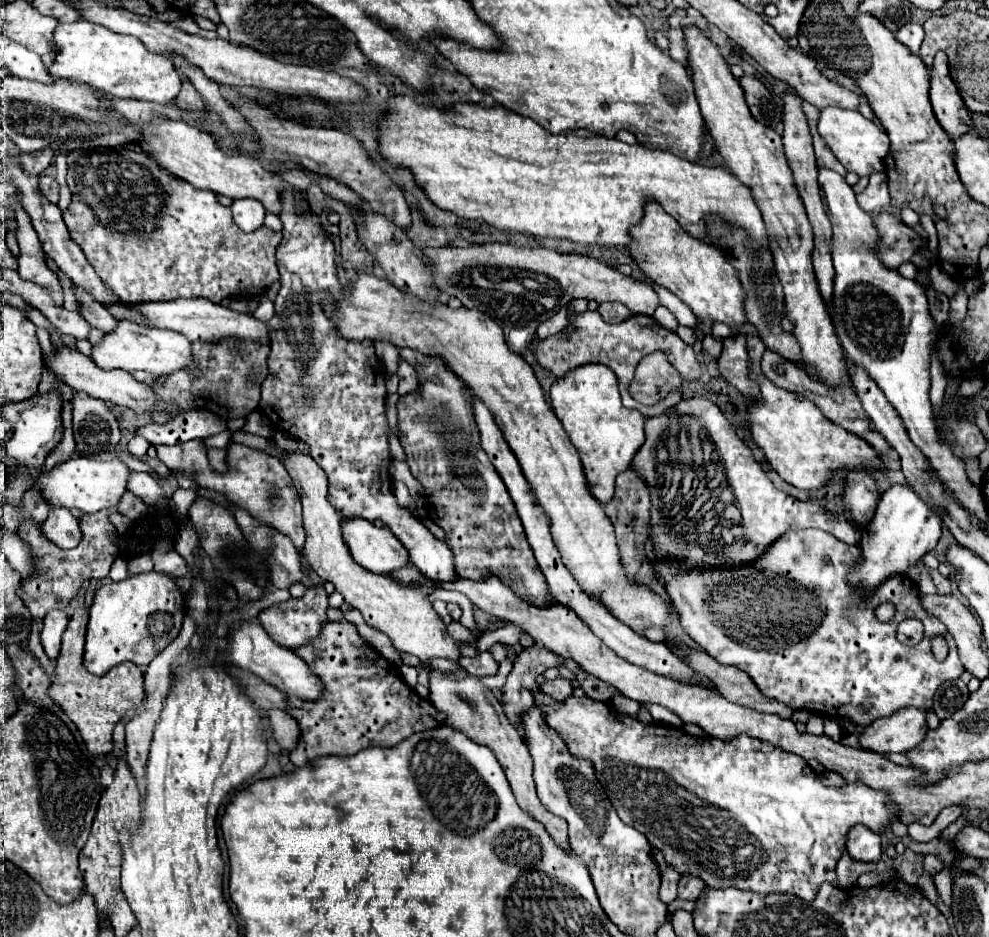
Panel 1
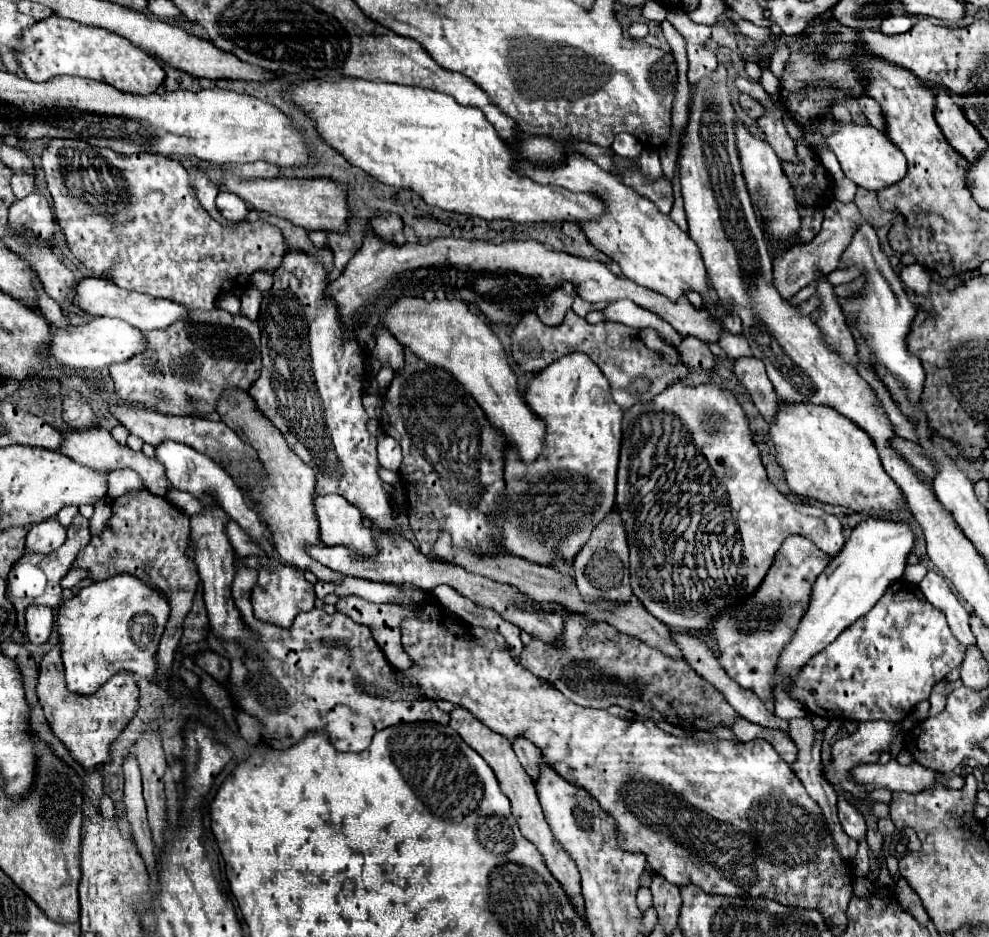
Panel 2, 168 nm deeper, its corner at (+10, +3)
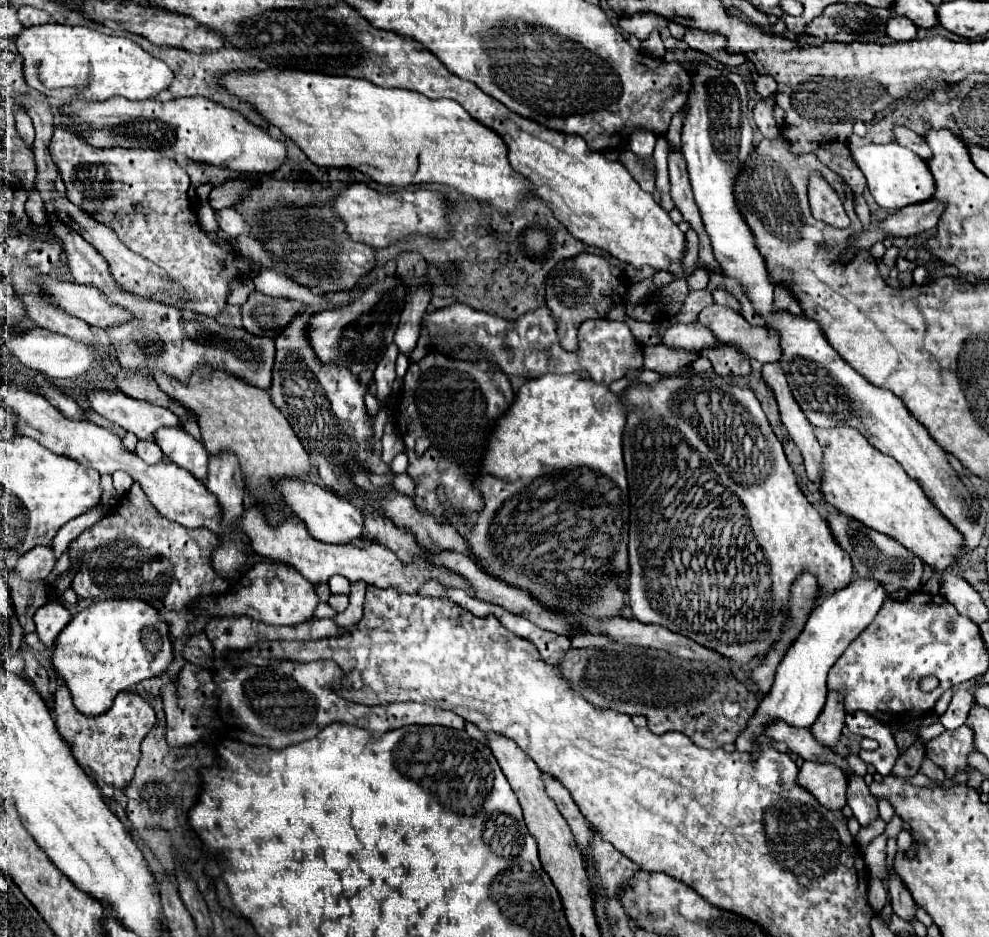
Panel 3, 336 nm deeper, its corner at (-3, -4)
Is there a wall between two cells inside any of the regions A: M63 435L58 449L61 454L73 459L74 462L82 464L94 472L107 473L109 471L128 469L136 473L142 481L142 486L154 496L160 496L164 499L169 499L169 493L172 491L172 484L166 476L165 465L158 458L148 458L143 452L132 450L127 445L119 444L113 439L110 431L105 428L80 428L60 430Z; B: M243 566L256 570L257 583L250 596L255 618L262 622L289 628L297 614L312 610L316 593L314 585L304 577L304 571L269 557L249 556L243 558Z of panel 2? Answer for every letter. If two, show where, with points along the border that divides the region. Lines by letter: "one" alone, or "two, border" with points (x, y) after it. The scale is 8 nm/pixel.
A: one
B: one

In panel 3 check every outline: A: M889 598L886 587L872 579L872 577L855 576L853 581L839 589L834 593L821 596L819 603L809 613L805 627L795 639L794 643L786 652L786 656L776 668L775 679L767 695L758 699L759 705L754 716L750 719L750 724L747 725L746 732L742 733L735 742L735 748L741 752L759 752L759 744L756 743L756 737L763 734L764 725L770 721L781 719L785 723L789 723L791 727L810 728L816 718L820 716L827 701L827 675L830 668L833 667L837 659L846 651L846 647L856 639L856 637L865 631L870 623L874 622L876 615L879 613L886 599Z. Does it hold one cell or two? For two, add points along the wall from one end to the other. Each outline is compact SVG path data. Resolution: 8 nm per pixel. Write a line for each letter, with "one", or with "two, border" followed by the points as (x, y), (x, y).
A: one

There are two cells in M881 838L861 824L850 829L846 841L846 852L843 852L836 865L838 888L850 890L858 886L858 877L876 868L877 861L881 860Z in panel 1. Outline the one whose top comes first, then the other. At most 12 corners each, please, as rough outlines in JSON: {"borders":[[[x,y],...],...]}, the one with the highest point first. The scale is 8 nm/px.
{"borders":[[[864,825],[851,828],[846,853],[851,860],[876,864],[882,837]],[[843,852],[836,865],[836,886],[850,890],[858,886],[862,873],[876,868],[851,860]]]}

